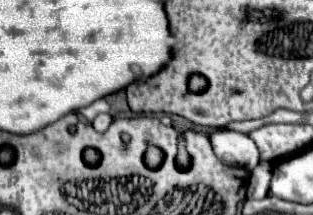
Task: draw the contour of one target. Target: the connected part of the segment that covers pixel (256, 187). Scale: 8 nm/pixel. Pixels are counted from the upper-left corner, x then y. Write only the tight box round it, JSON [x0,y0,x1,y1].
[248,160,272,198]

